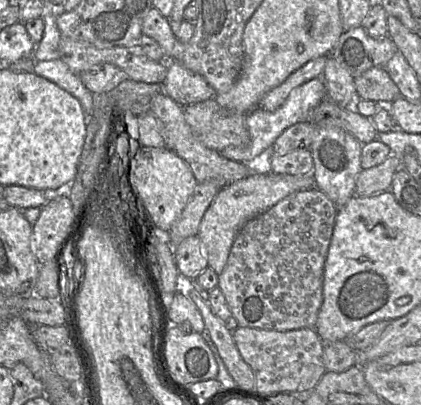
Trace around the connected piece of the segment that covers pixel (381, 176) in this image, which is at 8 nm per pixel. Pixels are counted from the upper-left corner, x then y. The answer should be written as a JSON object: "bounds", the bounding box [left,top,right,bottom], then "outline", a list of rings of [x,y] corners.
{"bounds":[355,154,400,197],"outline":[[[391,154],[381,164],[362,169],[356,177],[355,196],[369,197],[389,190],[394,174],[400,167],[400,158]]]}

